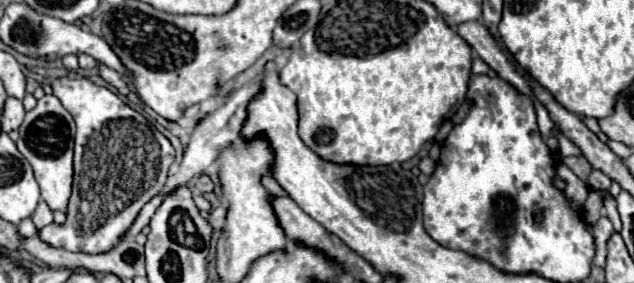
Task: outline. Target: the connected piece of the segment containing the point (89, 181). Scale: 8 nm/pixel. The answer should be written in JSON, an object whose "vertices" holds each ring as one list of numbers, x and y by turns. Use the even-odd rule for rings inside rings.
{"vertices":[[63,76,53,80,51,88,77,124,75,160,73,160,75,176,73,176,73,194,69,198,69,208,67,208,67,220,63,224,51,222,43,226,39,230,39,238,53,248,63,248,69,252,103,254,121,242,121,238,127,234,133,220,141,212,141,208,161,192,161,188,167,182,167,170,175,160,175,148,155,126,151,126,139,112,127,106,117,94,113,94,105,86,97,86,87,78]]}

